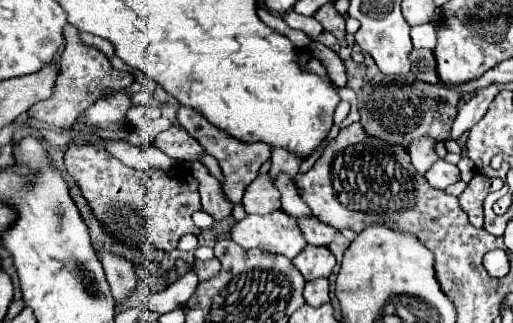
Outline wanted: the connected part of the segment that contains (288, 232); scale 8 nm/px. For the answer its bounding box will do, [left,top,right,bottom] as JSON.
[230,210,306,258]

